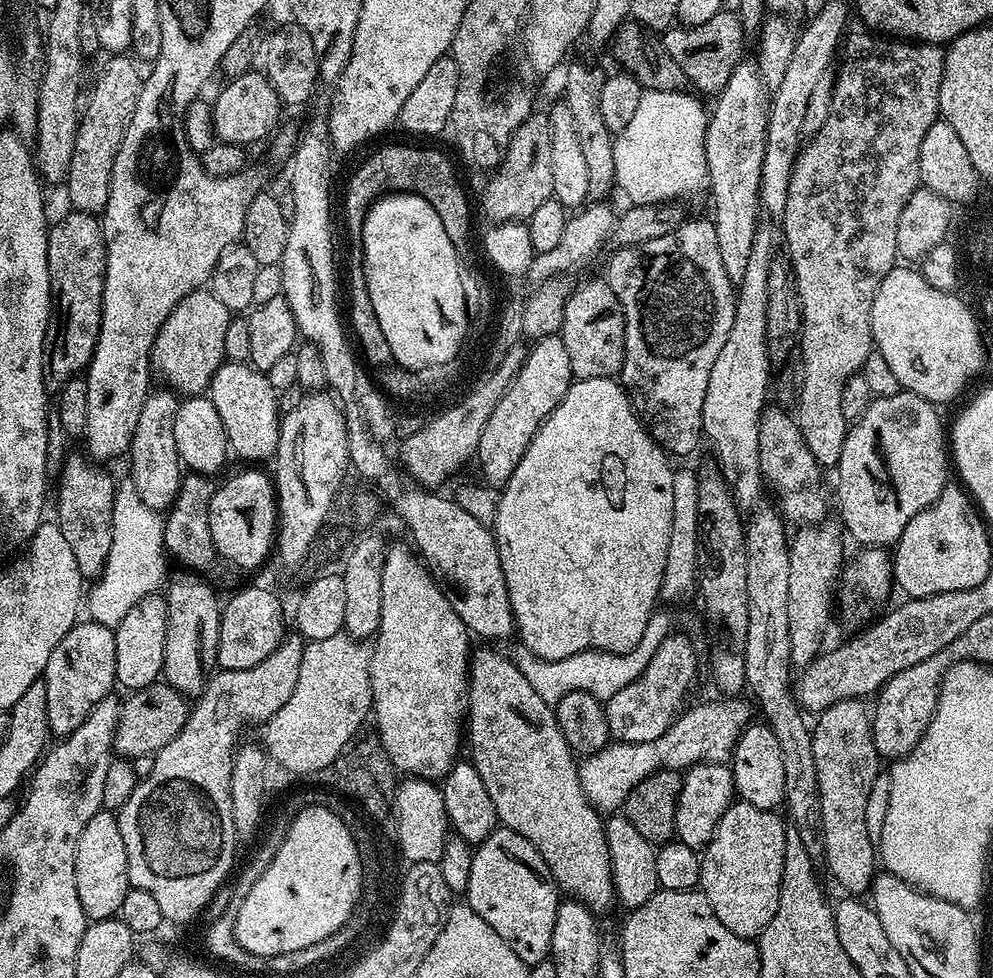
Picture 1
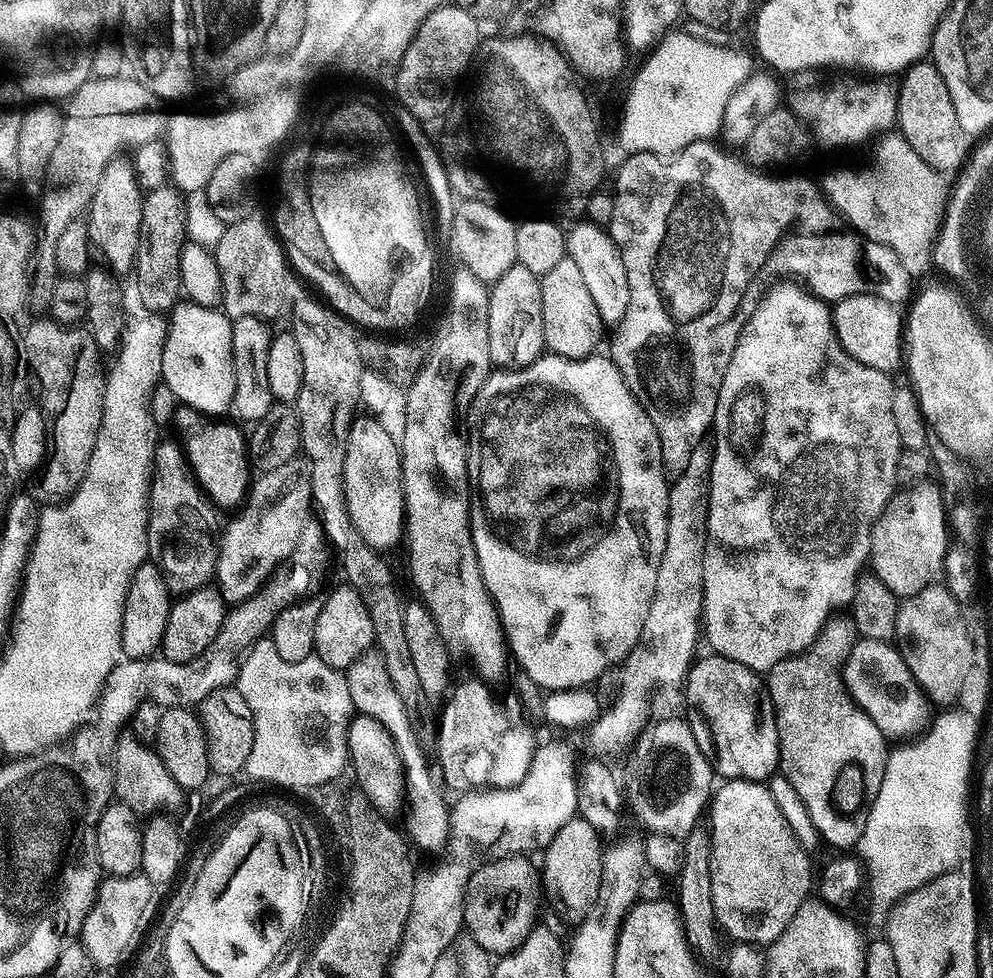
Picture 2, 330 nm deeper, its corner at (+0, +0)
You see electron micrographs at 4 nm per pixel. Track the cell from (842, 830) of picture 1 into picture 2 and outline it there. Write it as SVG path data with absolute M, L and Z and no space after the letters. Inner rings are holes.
M832 614L828 617L825 623L821 625L816 639L803 652L795 656L790 656L788 659L778 662L774 667L768 669L766 673L766 691L772 699L772 709L776 712L778 750L780 751L779 775L790 778L790 782L794 785L794 790L798 790L798 798L802 798L802 802L806 802L806 810L810 810L810 818L814 821L814 826L818 826L818 834L825 845L833 844L836 848L855 849L862 838L862 830L866 830L868 809L871 808L874 798L878 794L878 790L882 790L882 778L886 774L886 762L888 761L890 744L884 736L883 731L871 720L870 715L856 704L854 697L851 696L847 690L847 686L844 684L844 664L847 661L847 656L851 652L851 648L857 642L858 633L851 615L838 615L840 614Z

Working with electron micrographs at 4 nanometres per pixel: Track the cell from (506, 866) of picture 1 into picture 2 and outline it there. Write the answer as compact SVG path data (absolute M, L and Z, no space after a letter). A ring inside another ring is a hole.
M527 855L507 856L484 864L470 878L464 892L464 928L479 948L493 957L513 952L537 923L536 907L542 904L542 876Z

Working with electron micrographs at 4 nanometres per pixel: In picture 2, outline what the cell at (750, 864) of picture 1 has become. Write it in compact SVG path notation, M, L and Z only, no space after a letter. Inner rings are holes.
M724 780L721 785L710 801L710 894L716 922L733 936L733 941L767 946L786 930L798 906L809 899L811 859L782 818L767 783Z

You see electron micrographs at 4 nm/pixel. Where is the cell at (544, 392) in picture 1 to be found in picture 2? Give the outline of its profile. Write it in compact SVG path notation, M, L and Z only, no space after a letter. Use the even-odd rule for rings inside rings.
M515 263L502 278L491 285L490 298L490 358L500 370L525 368L545 355L542 326L542 294L540 277L530 274L526 266Z

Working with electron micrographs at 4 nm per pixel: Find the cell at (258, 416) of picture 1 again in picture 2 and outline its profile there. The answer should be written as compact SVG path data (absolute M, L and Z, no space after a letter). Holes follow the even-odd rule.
M177 303L170 313L162 370L163 383L170 386L180 404L189 404L208 418L223 417L220 415L232 407L236 377L232 361L232 321L228 315L220 308Z

